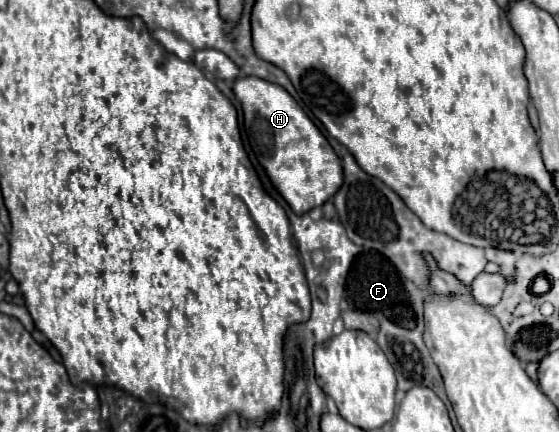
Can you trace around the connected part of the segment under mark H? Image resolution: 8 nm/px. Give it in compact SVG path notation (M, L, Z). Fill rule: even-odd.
M239 76L233 92L243 108L249 144L291 210L295 214L305 214L315 206L323 206L343 182L339 158L327 138L309 120L293 96L289 96L277 84L255 76Z

